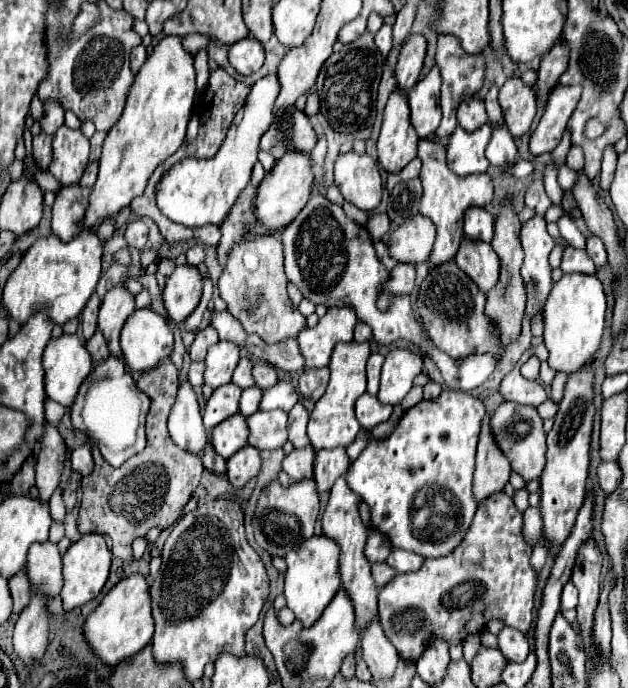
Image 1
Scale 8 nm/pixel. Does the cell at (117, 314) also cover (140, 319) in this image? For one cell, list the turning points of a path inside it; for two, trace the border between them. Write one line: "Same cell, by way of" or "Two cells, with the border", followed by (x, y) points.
Two cells, with the border (123, 360), (120, 333), (127, 318), (136, 310), (136, 307)

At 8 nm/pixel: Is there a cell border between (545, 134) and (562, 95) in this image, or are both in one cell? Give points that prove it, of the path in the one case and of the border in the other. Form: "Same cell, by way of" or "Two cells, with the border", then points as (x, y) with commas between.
Same cell, by way of (552, 115)

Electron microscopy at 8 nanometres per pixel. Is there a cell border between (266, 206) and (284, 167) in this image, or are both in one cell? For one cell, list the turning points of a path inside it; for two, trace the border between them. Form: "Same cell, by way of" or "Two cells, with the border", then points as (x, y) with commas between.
Same cell, by way of (278, 186)

